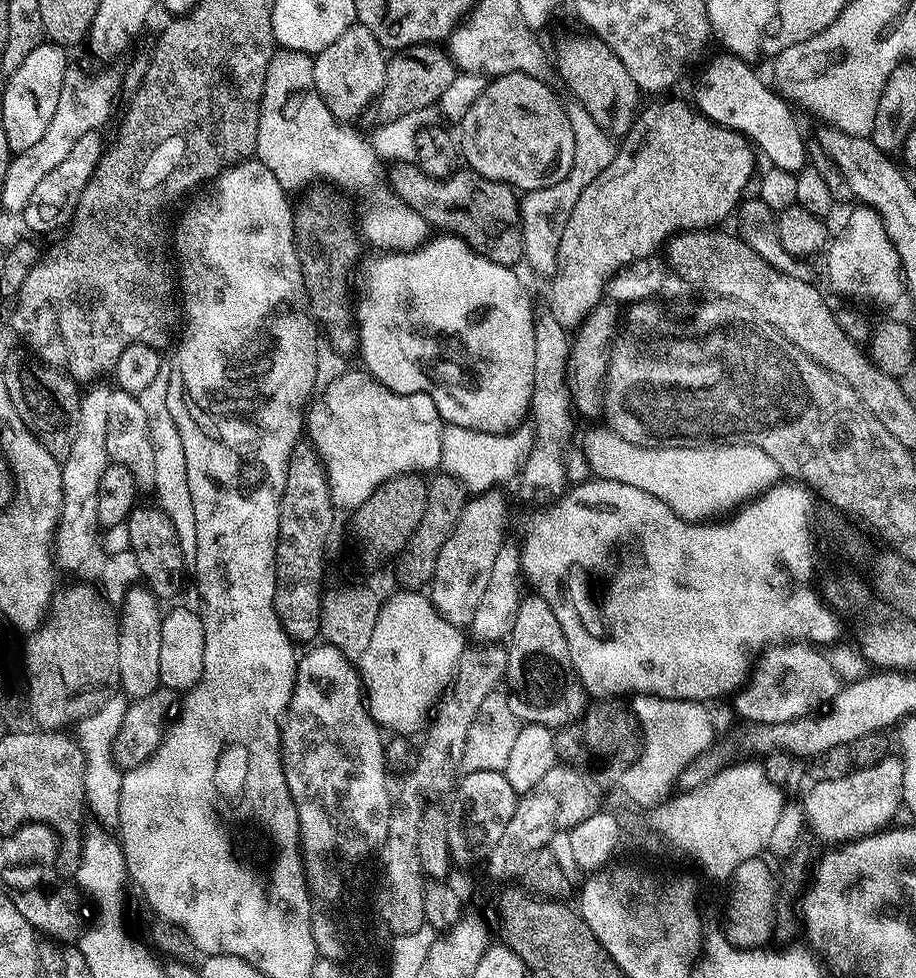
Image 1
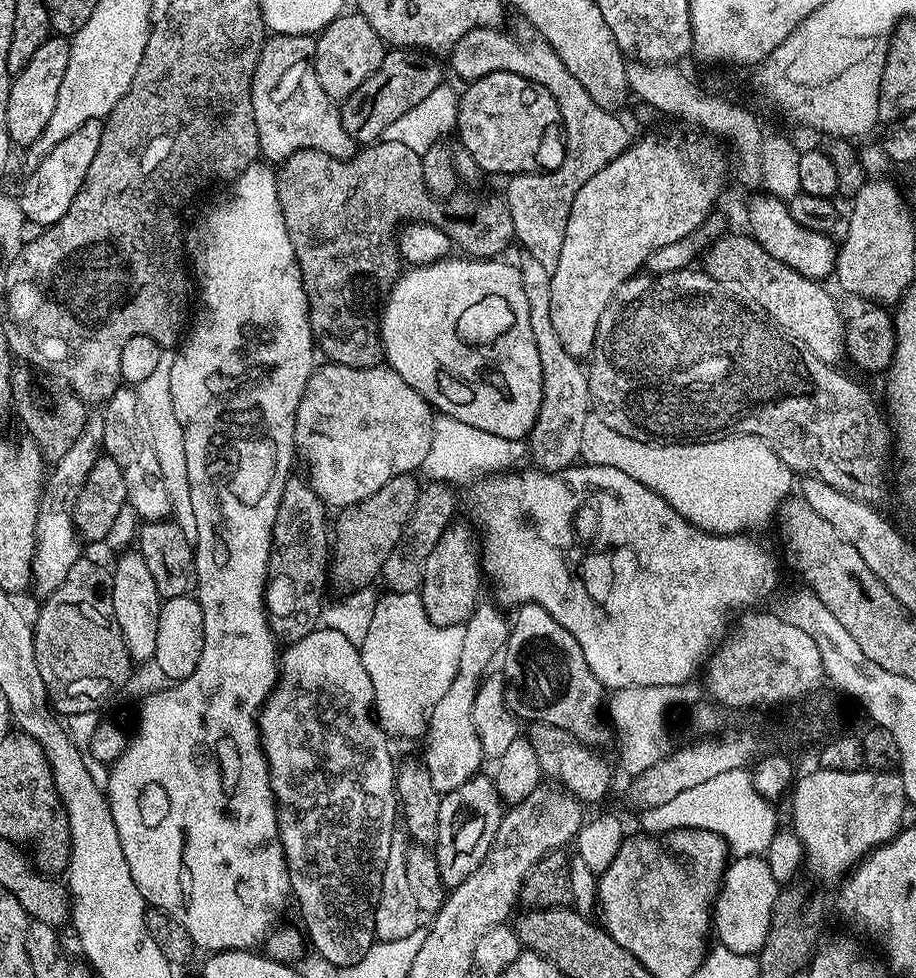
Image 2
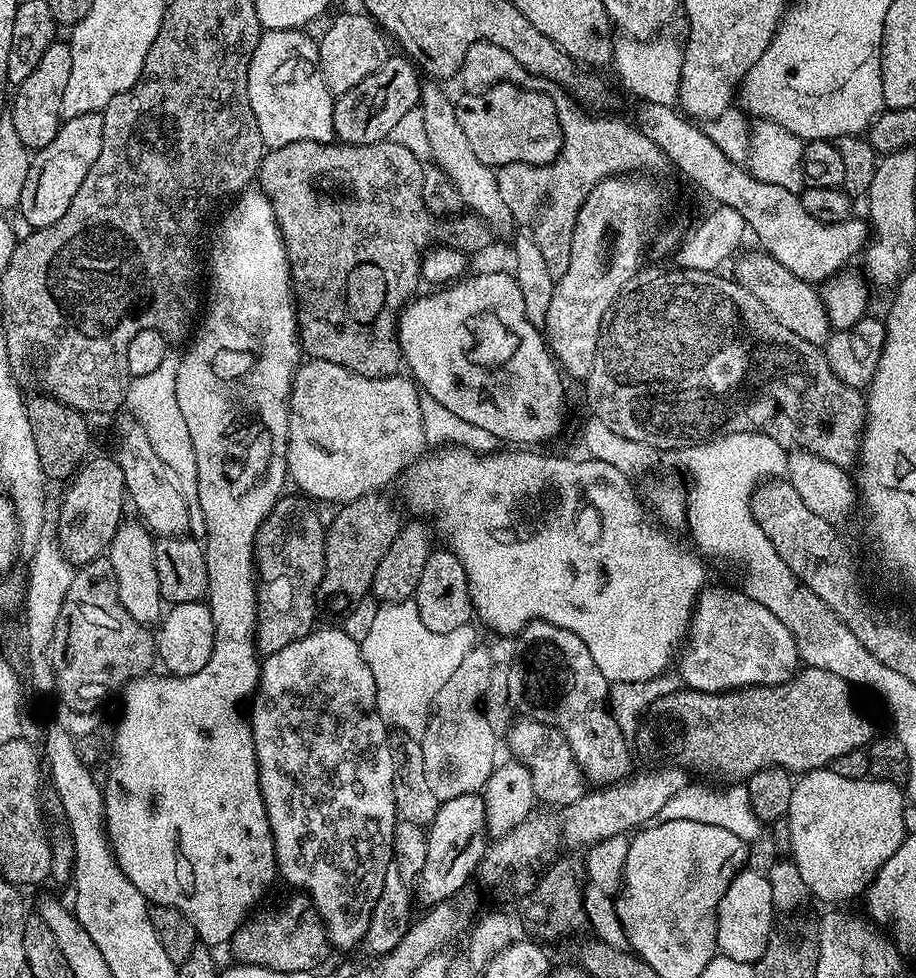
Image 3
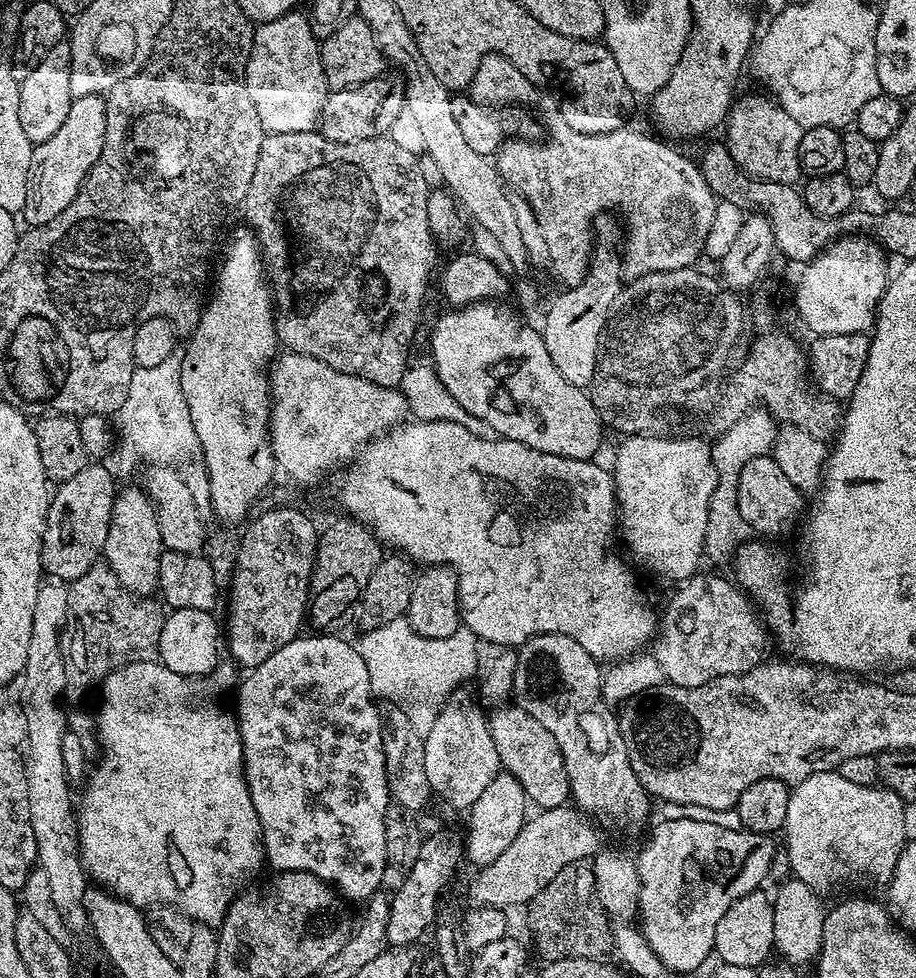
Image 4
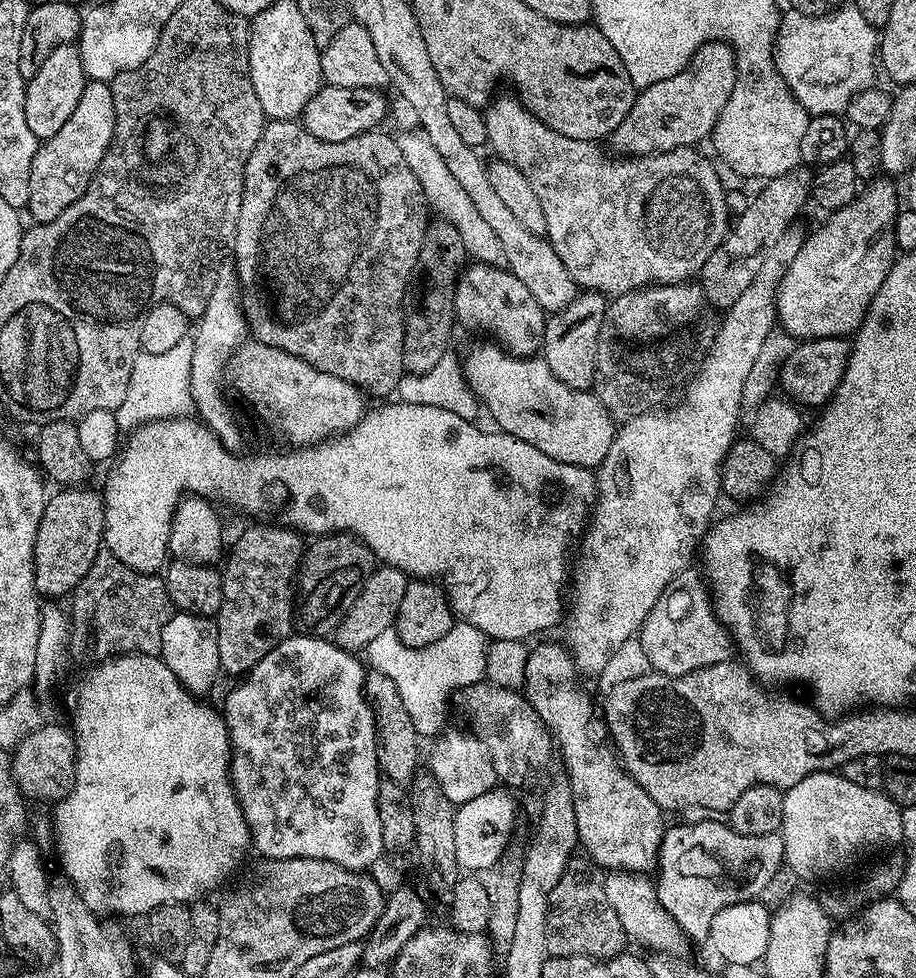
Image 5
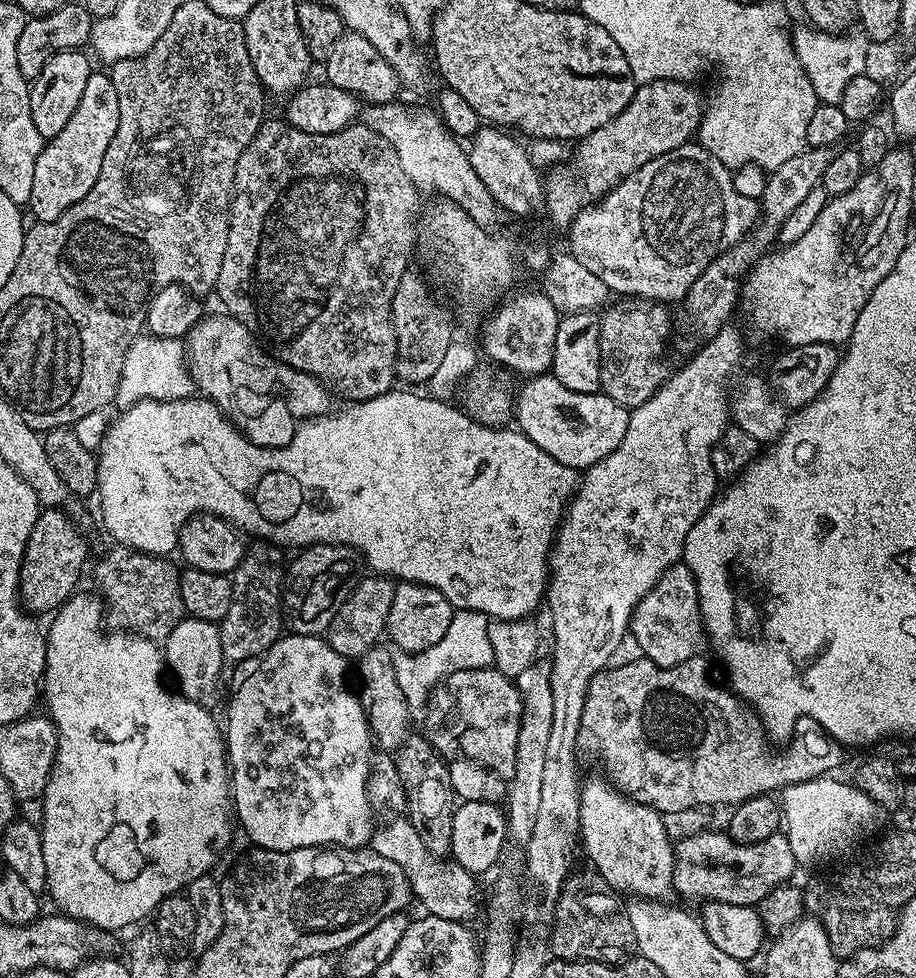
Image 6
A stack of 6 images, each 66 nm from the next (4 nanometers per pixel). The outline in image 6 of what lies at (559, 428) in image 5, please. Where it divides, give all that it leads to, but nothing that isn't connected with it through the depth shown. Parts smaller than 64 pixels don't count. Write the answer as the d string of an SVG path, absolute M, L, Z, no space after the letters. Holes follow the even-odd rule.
M551 374L533 375L525 379L524 385L519 385L514 396L514 424L519 431L524 433L534 446L546 450L550 458L562 462L562 466L570 466L577 470L586 470L591 464L597 464L606 454L618 450L622 438L626 434L629 409L624 408L618 402L611 400L603 392L591 392L590 394L578 394L574 390L566 390L558 382L558 378Z

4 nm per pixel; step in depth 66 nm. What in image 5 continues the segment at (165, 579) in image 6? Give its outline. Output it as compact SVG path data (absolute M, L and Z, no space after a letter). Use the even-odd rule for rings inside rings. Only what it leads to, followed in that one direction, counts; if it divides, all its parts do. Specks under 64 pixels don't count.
M101 550L94 566L86 570L86 578L71 593L70 624L80 636L91 630L92 652L96 658L117 654L155 656L162 646L162 630L174 614L170 594L159 575L130 570L114 554Z

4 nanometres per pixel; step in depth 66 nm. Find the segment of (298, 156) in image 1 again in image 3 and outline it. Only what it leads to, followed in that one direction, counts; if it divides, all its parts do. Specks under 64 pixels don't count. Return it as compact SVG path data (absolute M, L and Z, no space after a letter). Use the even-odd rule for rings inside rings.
M298 28L261 31L258 46L250 58L250 110L254 110L258 130L269 149L281 148L290 142L331 144L336 140L334 97L320 73L317 37L308 34Z

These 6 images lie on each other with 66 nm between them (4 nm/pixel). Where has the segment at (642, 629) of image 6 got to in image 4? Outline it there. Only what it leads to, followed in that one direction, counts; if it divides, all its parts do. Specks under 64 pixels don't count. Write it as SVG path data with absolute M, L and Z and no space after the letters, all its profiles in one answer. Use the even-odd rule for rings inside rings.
M700 570L688 580L679 581L677 588L680 589L669 598L668 609L664 616L662 612L654 637L654 655L667 683L687 688L702 686L714 678L749 672L765 659L764 647L770 644L769 633L751 599L729 577L728 580L724 576Z

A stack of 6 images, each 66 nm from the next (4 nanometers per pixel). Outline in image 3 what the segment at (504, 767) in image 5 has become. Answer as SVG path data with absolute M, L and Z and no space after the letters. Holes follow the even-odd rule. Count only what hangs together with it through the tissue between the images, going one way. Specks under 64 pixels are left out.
M520 718L508 728L506 738L508 738L508 748L512 751L509 753L524 764L526 770L530 770L534 782L534 794L539 803L552 808L555 808L554 806L563 808L578 802L586 793L583 772L577 765L565 736L556 727L537 720Z

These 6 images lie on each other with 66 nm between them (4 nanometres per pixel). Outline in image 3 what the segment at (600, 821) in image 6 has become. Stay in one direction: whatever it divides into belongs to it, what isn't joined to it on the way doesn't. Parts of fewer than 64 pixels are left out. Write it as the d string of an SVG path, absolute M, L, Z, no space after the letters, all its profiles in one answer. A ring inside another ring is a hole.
M534 620L532 623L525 626L519 632L516 644L516 653L512 656L512 664L507 665L509 674L509 702L513 709L521 717L537 720L543 724L549 724L551 727L556 727L562 735L565 736L566 742L569 743L570 750L573 751L573 756L577 760L577 765L583 772L583 777L589 785L592 786L607 786L614 785L617 782L624 782L629 779L632 768L632 756L628 753L628 744L630 744L629 737L622 734L622 730L618 726L618 722L612 717L612 710L609 707L609 689L610 682L602 674L602 670L598 670L598 666L594 662L594 658L590 658L590 650L586 650L586 642L582 642L582 638L578 638L578 634L570 634L570 630L562 630L558 626L554 626L545 620Z

